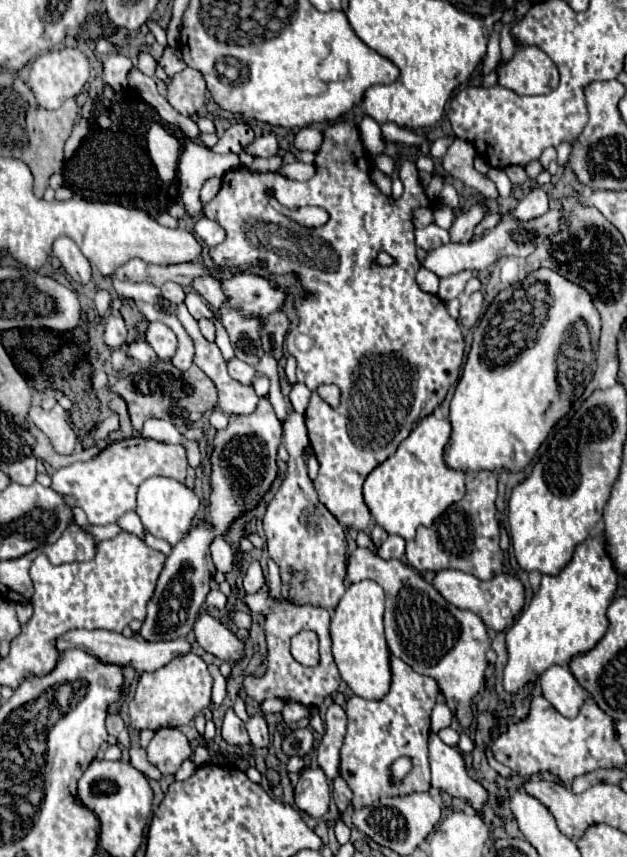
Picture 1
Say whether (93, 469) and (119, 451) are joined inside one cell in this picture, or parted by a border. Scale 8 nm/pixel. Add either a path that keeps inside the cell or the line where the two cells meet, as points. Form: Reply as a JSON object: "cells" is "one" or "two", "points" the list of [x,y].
{"cells":"one","points":[[111,468]]}

